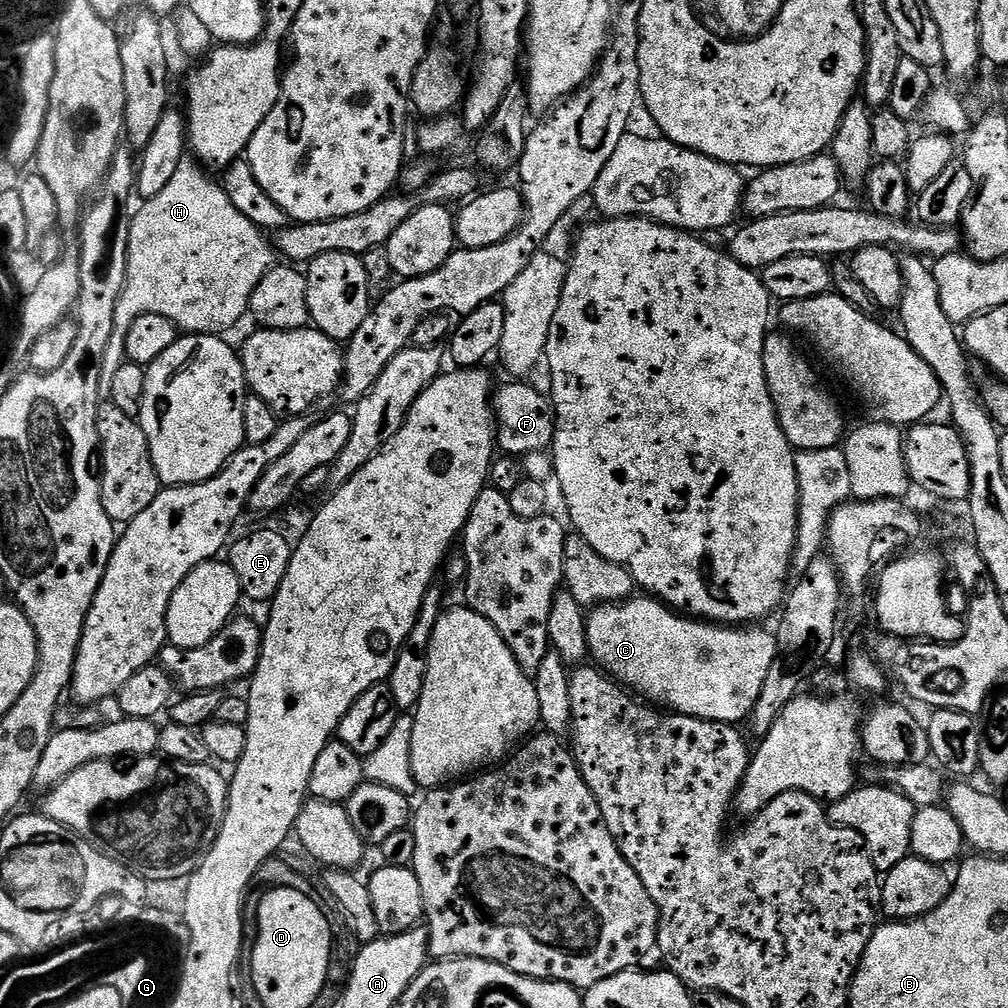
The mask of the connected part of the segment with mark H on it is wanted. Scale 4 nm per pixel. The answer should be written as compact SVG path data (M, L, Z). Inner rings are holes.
M186 158L174 170L174 178L154 198L141 203L140 213L131 217L128 224L128 265L126 282L114 310L114 328L110 342L106 342L106 354L102 358L98 394L101 401L110 401L110 389L118 366L126 363L124 355L124 336L130 334L130 326L142 314L162 314L170 318L177 329L184 334L224 334L243 316L250 312L252 295L262 282L265 274L277 263L278 256L261 229L250 222L226 198L223 187L216 184L203 172L195 159Z

